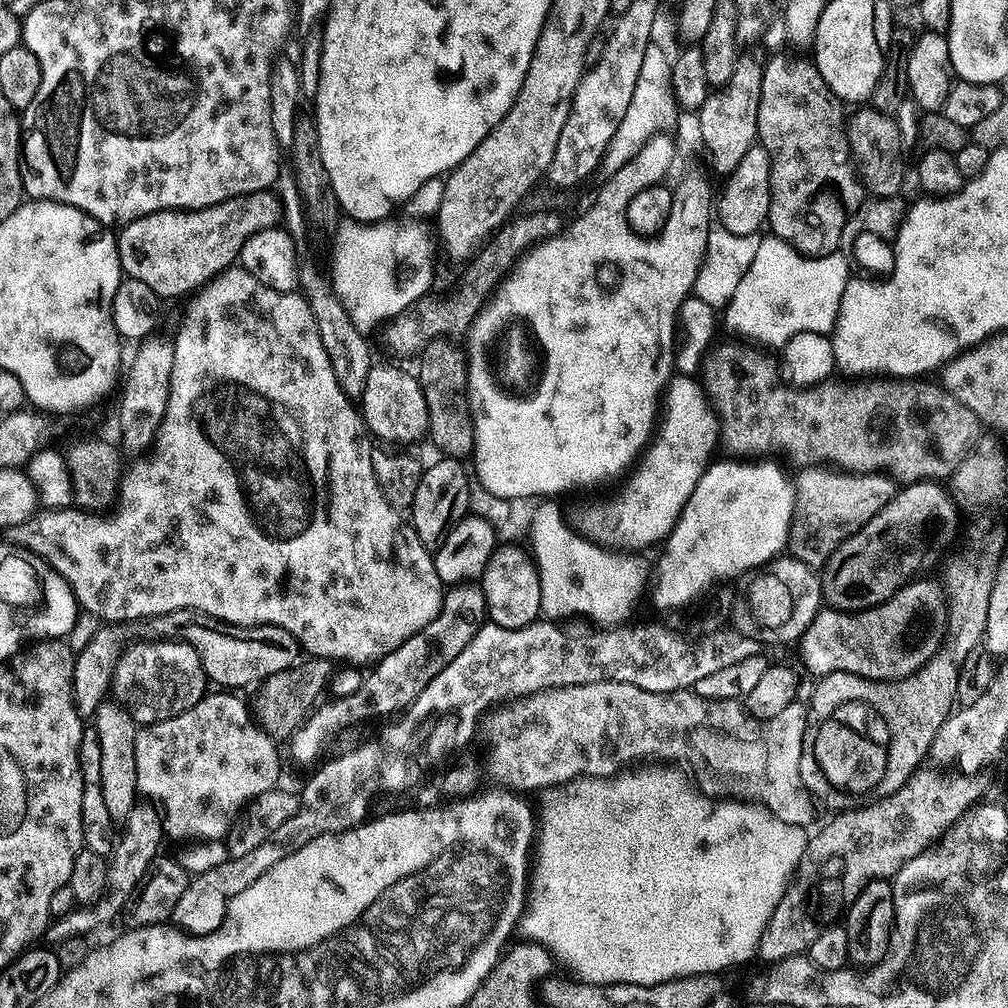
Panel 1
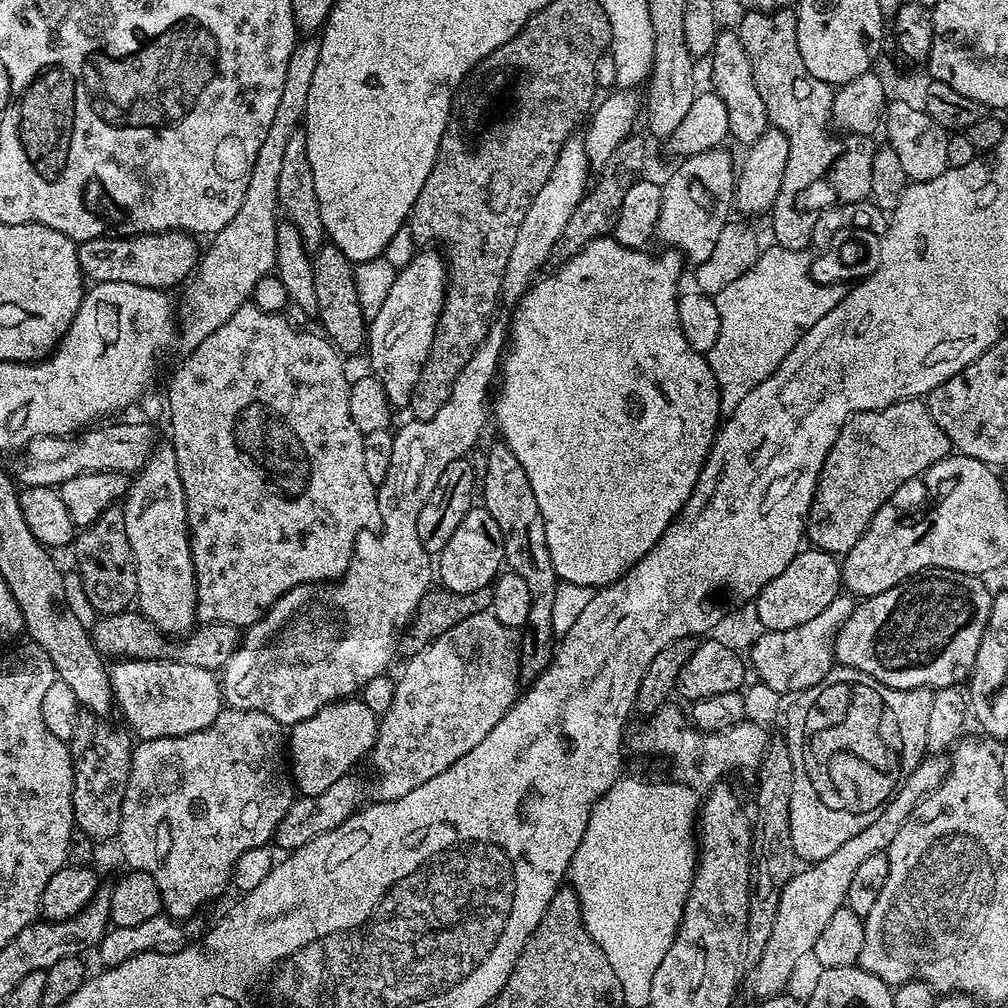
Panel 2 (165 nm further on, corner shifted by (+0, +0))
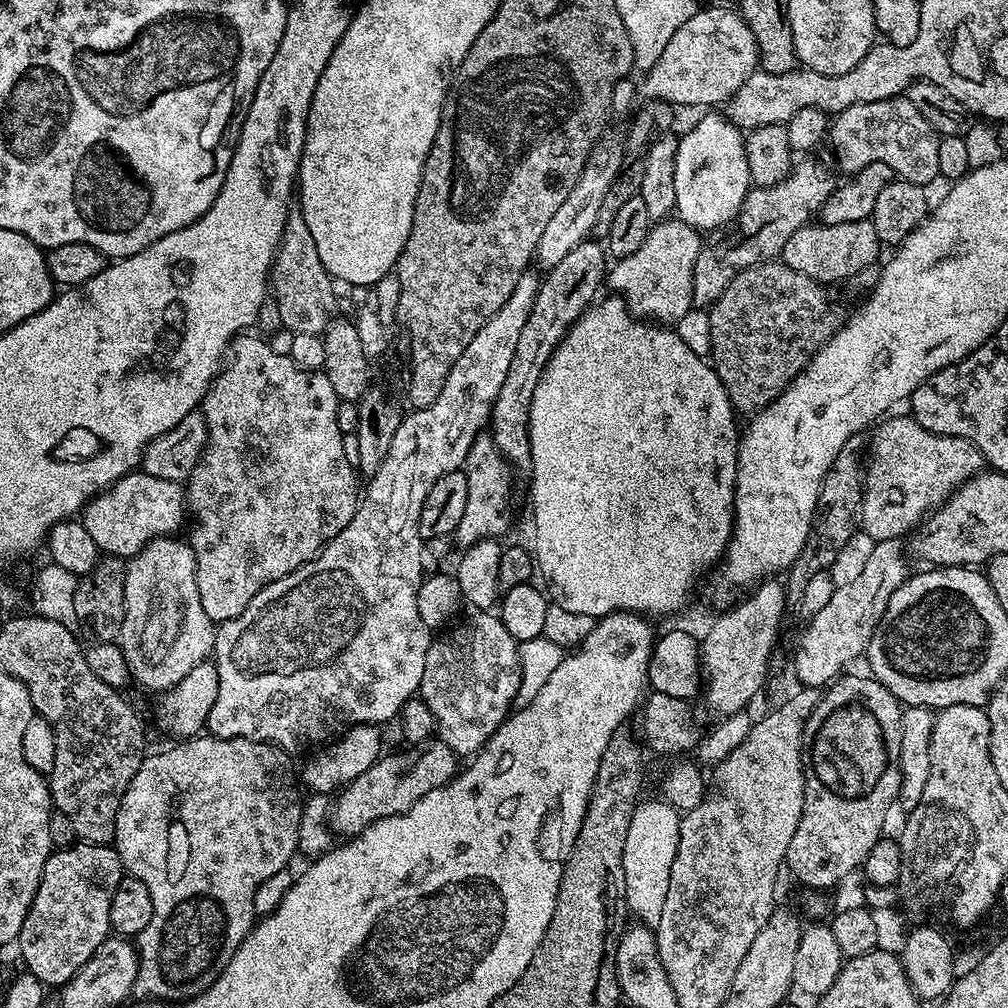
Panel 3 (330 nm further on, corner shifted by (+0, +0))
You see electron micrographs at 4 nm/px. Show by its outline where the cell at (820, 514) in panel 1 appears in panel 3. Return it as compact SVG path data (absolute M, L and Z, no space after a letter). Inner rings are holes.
M892 414L892 415L889 415L887 418L881 419L879 421L879 423L877 423L875 425L875 427L873 427L871 429L871 432L873 431L872 432L872 441L870 441L869 444L867 442L867 444L866 444L866 454L867 454L867 450L868 450L868 464L867 464L867 460L866 460L866 467L863 469L863 472L862 472L863 496L860 499L860 503L859 503L859 507L858 507L858 524L859 524L859 527L862 529L862 531L864 531L866 534L868 534L870 536L870 538L872 538L875 541L877 541L877 540L900 540L901 538L907 537L909 535L909 533L911 533L913 531L913 529L915 529L917 527L917 525L919 525L921 523L921 521L923 521L925 519L925 517L927 517L929 515L929 513L931 513L933 510L939 508L940 505L943 504L944 501L947 500L948 497L951 496L952 493L956 491L956 489L962 487L964 485L964 483L972 476L977 476L977 474L979 474L979 472L985 467L985 464L986 464L986 461L984 459L984 455L981 454L980 451L977 450L977 448L974 447L974 445L972 445L972 443L969 442L969 440L967 440L966 438L958 438L957 436L947 436L946 434L934 434L930 430L926 430L924 427L922 427L917 422L917 420L913 420L911 415L908 415L908 414L904 414L904 416L896 416L896 415L897 414Z

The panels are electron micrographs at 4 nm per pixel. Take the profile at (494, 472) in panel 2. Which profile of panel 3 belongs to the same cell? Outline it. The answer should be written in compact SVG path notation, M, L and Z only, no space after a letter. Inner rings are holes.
M589 238L583 240L558 266L547 269L536 291L534 306L530 306L530 318L522 325L518 342L514 345L514 358L510 358L510 370L498 389L498 398L492 403L492 414L488 418L487 431L492 445L502 454L502 458L517 477L532 475L532 455L530 454L530 402L534 390L544 373L544 365L552 356L552 351L560 344L568 329L581 314L597 299L600 284L606 280L606 248L603 243Z

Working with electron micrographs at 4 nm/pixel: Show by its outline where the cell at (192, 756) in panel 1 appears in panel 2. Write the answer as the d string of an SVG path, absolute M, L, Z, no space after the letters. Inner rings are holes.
M225 707L206 726L206 730L194 730L194 734L182 734L174 738L154 738L153 740L140 740L132 750L132 765L126 782L126 790L122 798L122 822L120 823L120 835L118 845L124 855L127 867L133 872L145 872L158 882L160 891L160 903L163 911L173 920L187 921L187 916L192 916L203 904L216 900L224 891L229 891L232 882L234 862L246 854L246 850L254 850L258 846L268 844L275 837L278 822L290 810L294 799L293 778L286 771L286 732L285 729L270 714L262 714L254 710L242 710L241 708Z

